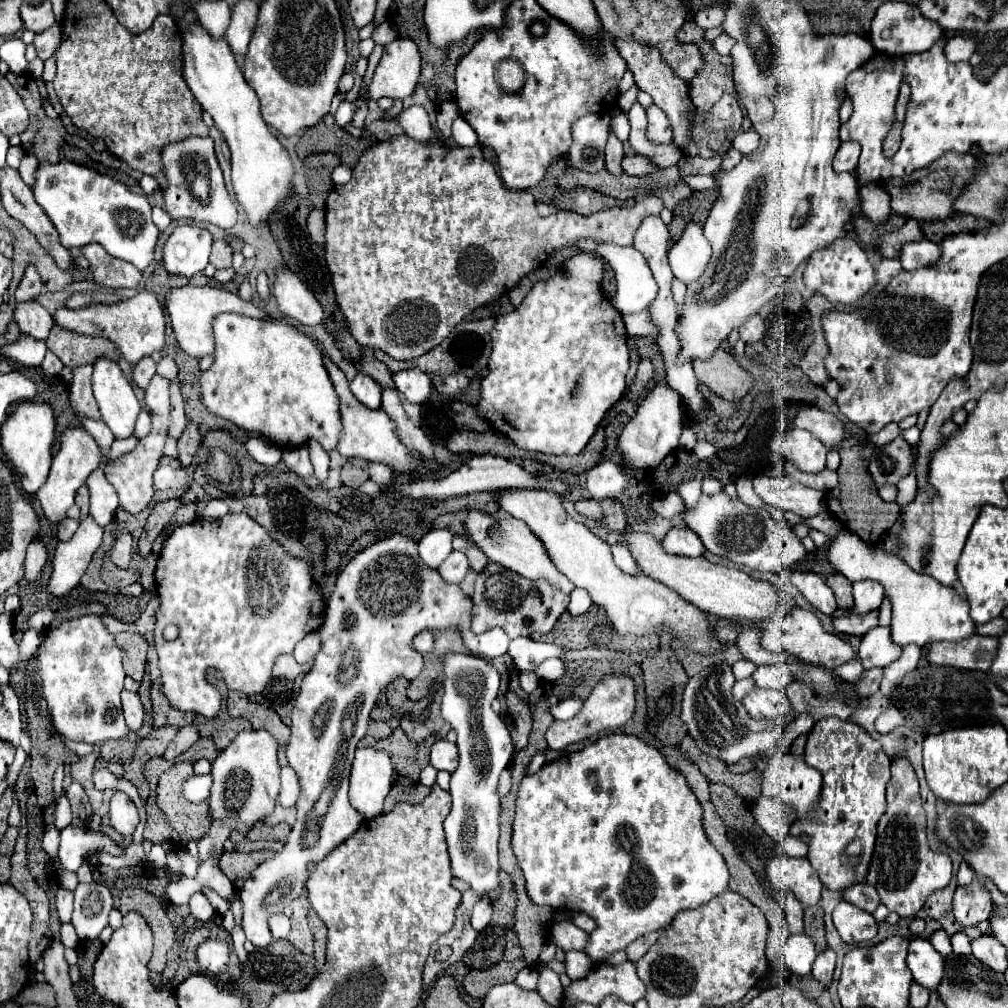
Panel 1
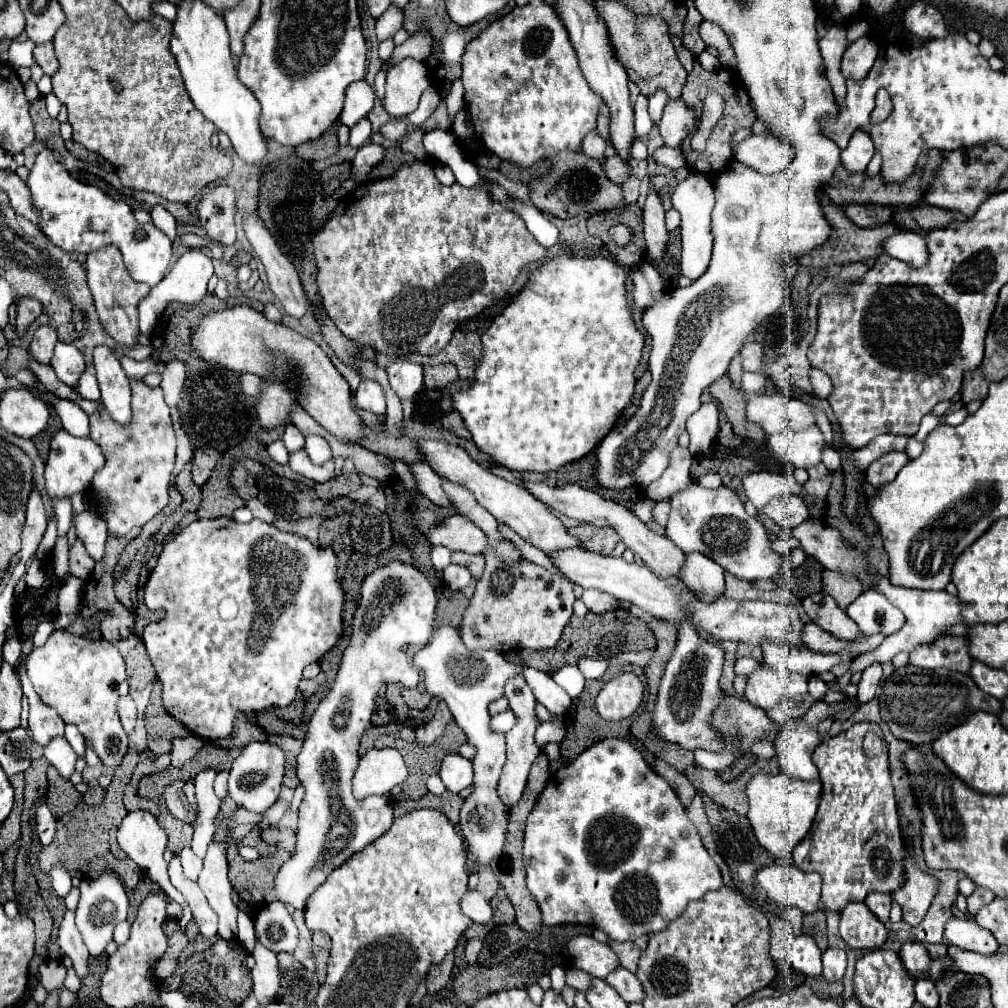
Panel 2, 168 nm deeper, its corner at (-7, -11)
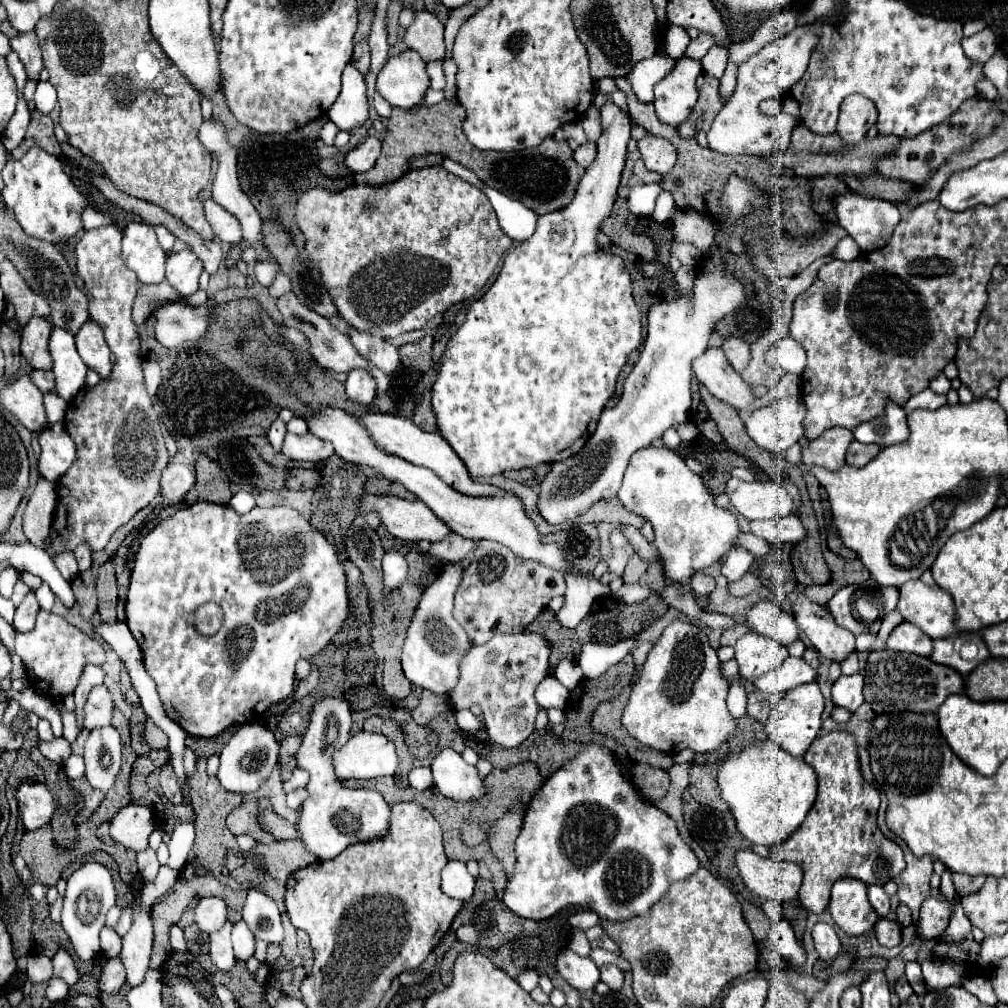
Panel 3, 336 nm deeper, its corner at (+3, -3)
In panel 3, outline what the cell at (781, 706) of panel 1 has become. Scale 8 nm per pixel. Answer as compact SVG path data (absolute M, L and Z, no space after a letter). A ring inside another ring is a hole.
M747 633L735 643L735 661L739 663L739 677L749 683L777 669L785 657L785 645L757 633Z

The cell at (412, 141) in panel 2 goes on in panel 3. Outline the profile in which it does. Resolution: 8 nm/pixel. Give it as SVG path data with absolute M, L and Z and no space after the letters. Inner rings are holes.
M441 101L433 107L413 107L407 111L393 109L389 117L389 129L383 139L381 157L377 159L371 171L355 175L355 181L369 183L369 185L395 181L403 173L407 173L409 157L437 153L473 171L489 187L495 187L497 191L505 195L517 197L521 203L525 203L539 215L567 207L573 201L577 183L581 181L581 175L585 169L577 165L577 161L573 159L573 151L569 149L567 143L557 143L553 137L547 137L539 147L533 147L533 149L509 151L509 153L481 151L467 141L463 133L463 119L465 119L465 109L461 105L453 107L447 101Z

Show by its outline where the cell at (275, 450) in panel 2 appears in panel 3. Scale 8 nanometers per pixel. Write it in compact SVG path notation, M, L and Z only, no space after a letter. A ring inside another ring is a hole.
M275 419L275 421L271 423L269 431L267 431L267 439L269 439L269 443L271 443L271 447L273 447L275 451L279 451L279 449L281 449L281 443L283 443L285 433L287 433L285 423L283 423L281 419Z

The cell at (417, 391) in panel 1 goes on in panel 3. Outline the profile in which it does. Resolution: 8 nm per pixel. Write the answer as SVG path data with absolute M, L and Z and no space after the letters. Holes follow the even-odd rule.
M351 329L351 343L365 359L369 359L385 375L393 375L401 367L399 349L385 339L371 337L371 335L365 335L365 333Z

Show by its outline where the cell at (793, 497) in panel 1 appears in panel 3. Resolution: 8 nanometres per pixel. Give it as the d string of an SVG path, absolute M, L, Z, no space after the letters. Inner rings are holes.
M729 479L727 483L727 495L731 499L731 505L735 507L737 513L741 513L747 519L777 519L793 513L793 501L789 493L783 489L783 485L775 481L739 481L739 479Z

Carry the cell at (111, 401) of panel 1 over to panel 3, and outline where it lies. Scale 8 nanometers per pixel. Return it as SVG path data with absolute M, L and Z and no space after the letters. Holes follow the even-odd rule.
M87 321L79 329L75 341L77 341L77 351L79 351L81 359L83 359L83 363L91 371L95 371L101 377L101 381L109 379L111 367L113 367L111 359L109 359L111 351L109 351L109 347L105 343L103 331L99 329L99 325L93 323L93 321Z

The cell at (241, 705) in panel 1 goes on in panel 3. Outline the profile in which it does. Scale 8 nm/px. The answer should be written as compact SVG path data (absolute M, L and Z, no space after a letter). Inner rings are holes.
M285 737L279 743L279 763L281 763L281 779L287 779L295 769L295 753L301 745L301 737Z

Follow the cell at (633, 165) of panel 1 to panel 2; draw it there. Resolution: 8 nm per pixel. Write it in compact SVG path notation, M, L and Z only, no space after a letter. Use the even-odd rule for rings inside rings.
M609 155L609 157L603 161L603 171L605 171L607 179L611 179L611 181L617 183L617 185L621 185L623 181L629 179L631 167L629 167L629 163L623 163L617 155Z

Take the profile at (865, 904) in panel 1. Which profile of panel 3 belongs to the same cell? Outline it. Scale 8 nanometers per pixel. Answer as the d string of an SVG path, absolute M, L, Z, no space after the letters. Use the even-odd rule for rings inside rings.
M869 885L867 887L867 895L869 895L869 903L877 911L877 915L885 917L889 913L889 897L883 891L883 887L881 885Z

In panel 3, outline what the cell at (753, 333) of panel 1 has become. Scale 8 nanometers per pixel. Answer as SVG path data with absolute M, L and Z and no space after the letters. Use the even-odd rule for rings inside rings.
M737 337L727 339L723 343L723 351L725 351L725 355L727 355L727 359L735 371L743 371L749 365L751 353L749 353L749 345L745 341L741 341Z

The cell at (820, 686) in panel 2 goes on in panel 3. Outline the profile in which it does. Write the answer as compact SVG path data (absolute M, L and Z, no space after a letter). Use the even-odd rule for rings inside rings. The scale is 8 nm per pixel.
M817 681L807 683L807 685L799 685L799 687L791 689L777 703L777 707L771 711L769 721L765 725L767 735L769 735L769 739L773 743L777 743L785 751L789 751L789 755L803 757L805 751L809 749L809 745L813 743L813 739L819 735L819 729L821 729L821 713L823 713L823 695L819 691Z

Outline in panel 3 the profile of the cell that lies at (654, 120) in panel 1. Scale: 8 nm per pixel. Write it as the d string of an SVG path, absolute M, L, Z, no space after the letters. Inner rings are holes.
M691 57L677 59L675 69L657 83L655 87L655 111L657 117L667 125L681 125L697 103L695 79L703 71L701 61Z

